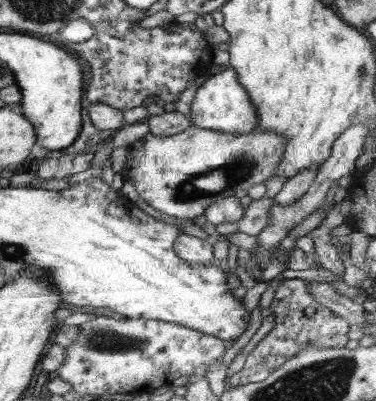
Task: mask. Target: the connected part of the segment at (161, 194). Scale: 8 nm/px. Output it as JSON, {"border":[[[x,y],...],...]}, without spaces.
{"border":[[[193,124],[183,132],[168,137],[147,133],[127,147],[122,176],[130,180],[139,198],[149,206],[153,206],[155,210],[175,216],[179,220],[195,221],[197,216],[204,215],[208,205],[235,195],[237,190],[246,190],[255,184],[264,183],[274,176],[276,168],[284,157],[284,142],[286,142],[285,137],[280,137],[271,131],[255,129],[247,134],[236,135],[204,129]]]}

